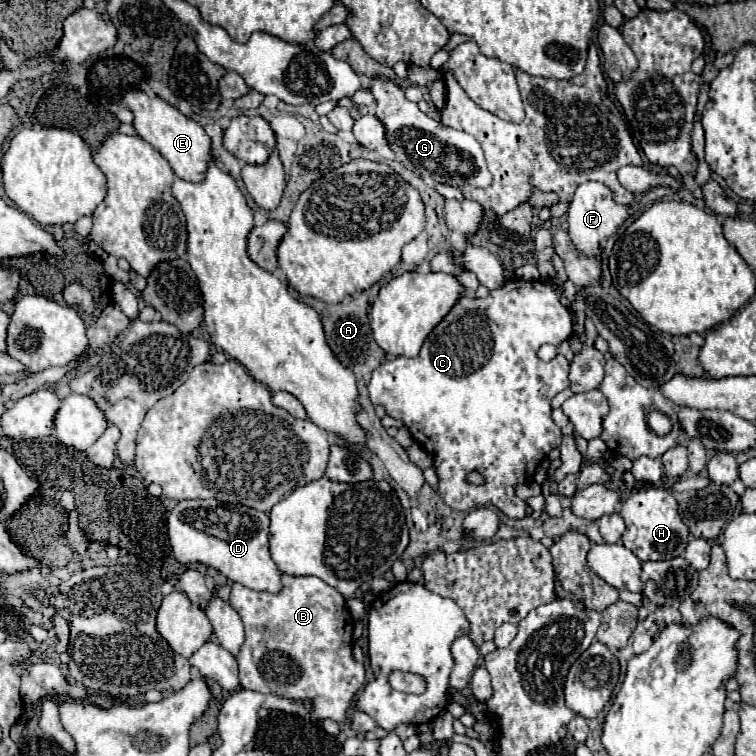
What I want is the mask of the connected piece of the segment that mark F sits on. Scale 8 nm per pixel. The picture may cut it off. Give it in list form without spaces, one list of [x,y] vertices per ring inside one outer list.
[[[583,183],[577,187],[575,197],[569,205],[567,211],[567,223],[569,223],[569,237],[575,243],[575,247],[585,253],[587,257],[597,257],[601,259],[601,251],[603,251],[603,241],[607,241],[609,237],[613,237],[617,233],[617,229],[629,219],[629,207],[627,205],[619,205],[613,199],[613,191],[609,187],[605,187],[603,183]]]

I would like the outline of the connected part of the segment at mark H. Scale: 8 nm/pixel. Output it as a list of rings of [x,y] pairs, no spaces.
[[[663,487],[637,489],[631,493],[627,501],[623,501],[619,513],[627,525],[621,541],[641,561],[661,561],[661,559],[673,559],[673,557],[683,555],[687,547],[689,531],[679,517],[675,497],[667,489]]]

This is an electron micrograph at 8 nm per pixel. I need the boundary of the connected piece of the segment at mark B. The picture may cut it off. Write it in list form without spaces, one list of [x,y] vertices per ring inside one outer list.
[[[281,575],[281,583],[281,593],[253,591],[241,583],[231,585],[229,603],[241,615],[245,627],[245,643],[237,657],[241,687],[259,693],[275,693],[287,699],[311,699],[317,719],[333,719],[343,723],[355,693],[365,685],[365,669],[353,659],[351,653],[353,617],[347,609],[345,597],[319,577]]]

